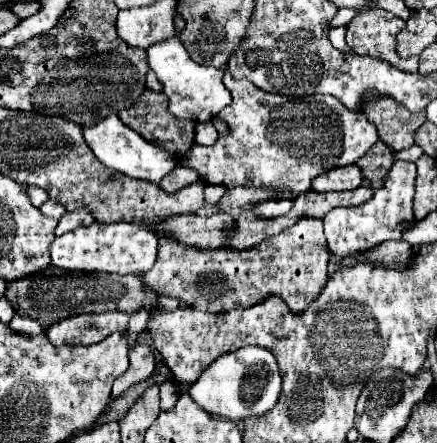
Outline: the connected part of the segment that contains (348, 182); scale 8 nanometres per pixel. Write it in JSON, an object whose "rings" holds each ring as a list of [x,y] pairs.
{"rings":[[[356,164],[334,168],[328,174],[322,174],[320,178],[312,180],[312,190],[316,192],[336,192],[336,190],[352,190],[362,184],[364,176]]]}

